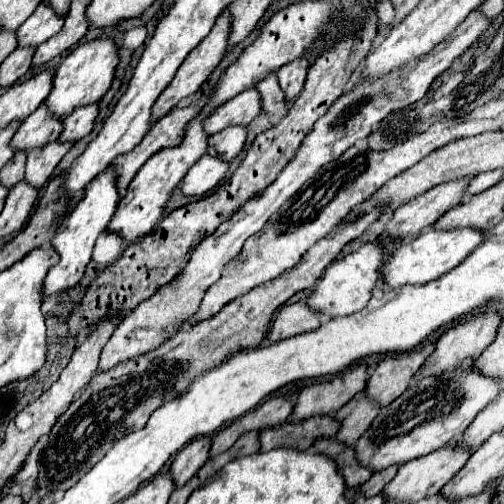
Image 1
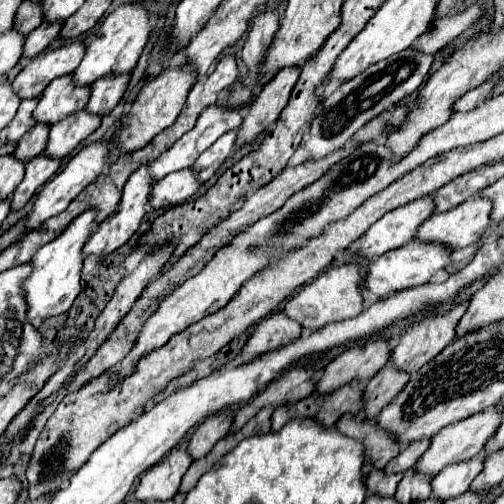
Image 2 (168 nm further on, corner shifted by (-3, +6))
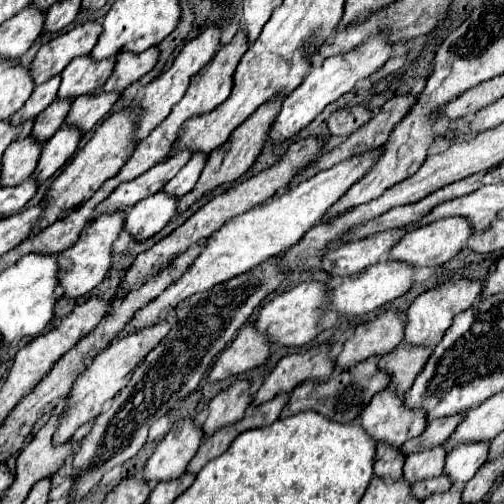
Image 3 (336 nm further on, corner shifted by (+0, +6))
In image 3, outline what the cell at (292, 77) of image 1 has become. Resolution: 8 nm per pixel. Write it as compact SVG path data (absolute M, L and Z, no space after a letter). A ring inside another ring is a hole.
M279 96L279 100L271 100L271 104L263 104L263 108L259 108L259 112L255 112L255 116L251 116L251 120L245 120L231 136L231 140L227 140L227 148L219 148L219 152L211 152L195 188L183 196L179 200L179 212L187 210L195 200L199 200L205 192L211 192L213 188L217 188L219 184L229 184L233 180L237 180L239 176L243 176L247 172L247 168L255 162L255 158L259 156L259 152L263 150L263 140L267 140L267 128L271 128L271 120L275 120L275 112L279 112L279 104L283 104L283 96Z

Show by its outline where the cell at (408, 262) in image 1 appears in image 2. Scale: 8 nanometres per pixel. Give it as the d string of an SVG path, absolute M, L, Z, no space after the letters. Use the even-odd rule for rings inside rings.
M412 240L404 244L402 248L390 250L382 254L382 258L376 258L370 262L366 278L362 286L376 294L380 300L388 298L392 292L402 292L406 288L414 288L420 284L426 284L438 270L442 270L448 264L452 252L446 252L444 248L438 248L438 244L418 244L418 240Z

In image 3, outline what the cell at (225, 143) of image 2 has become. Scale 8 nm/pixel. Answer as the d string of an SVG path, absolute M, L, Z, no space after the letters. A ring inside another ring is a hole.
M195 152L193 158L179 170L179 174L163 186L163 190L173 194L173 196L179 196L179 198L185 196L195 186L197 178L199 178L199 172L203 170L205 162L207 162L207 156L203 156L203 152Z

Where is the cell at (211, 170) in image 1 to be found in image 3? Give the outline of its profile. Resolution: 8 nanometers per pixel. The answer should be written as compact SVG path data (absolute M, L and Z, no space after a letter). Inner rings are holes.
M155 192L127 210L125 230L131 232L133 238L145 240L157 234L175 214L177 214L179 198L167 196L167 192Z

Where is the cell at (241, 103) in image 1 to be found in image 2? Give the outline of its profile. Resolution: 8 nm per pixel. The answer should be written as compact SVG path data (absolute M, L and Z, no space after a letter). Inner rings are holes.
M210 106L202 116L198 118L198 124L194 130L186 132L168 152L158 156L154 162L150 162L148 172L152 180L162 180L170 172L190 168L194 160L210 146L214 144L222 134L228 130L236 130L242 124L240 112L228 112L222 106Z

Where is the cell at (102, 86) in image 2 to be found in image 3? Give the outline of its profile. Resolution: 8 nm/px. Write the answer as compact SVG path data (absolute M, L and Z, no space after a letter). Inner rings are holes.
M151 46L149 50L141 52L141 54L119 54L113 74L107 80L107 84L103 86L105 92L123 92L127 86L131 86L133 82L137 82L141 76L145 76L157 62L157 48Z

